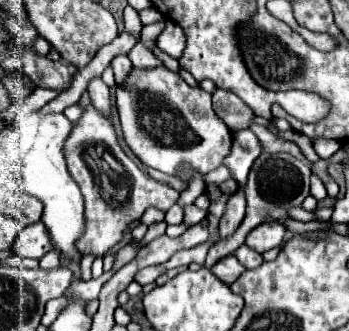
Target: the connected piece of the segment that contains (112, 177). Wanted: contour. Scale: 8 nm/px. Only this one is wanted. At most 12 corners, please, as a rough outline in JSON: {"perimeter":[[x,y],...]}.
{"perimeter":[[86,112],[68,170],[86,202],[82,254],[104,256],[146,208],[178,192],[126,156],[108,118]]}

